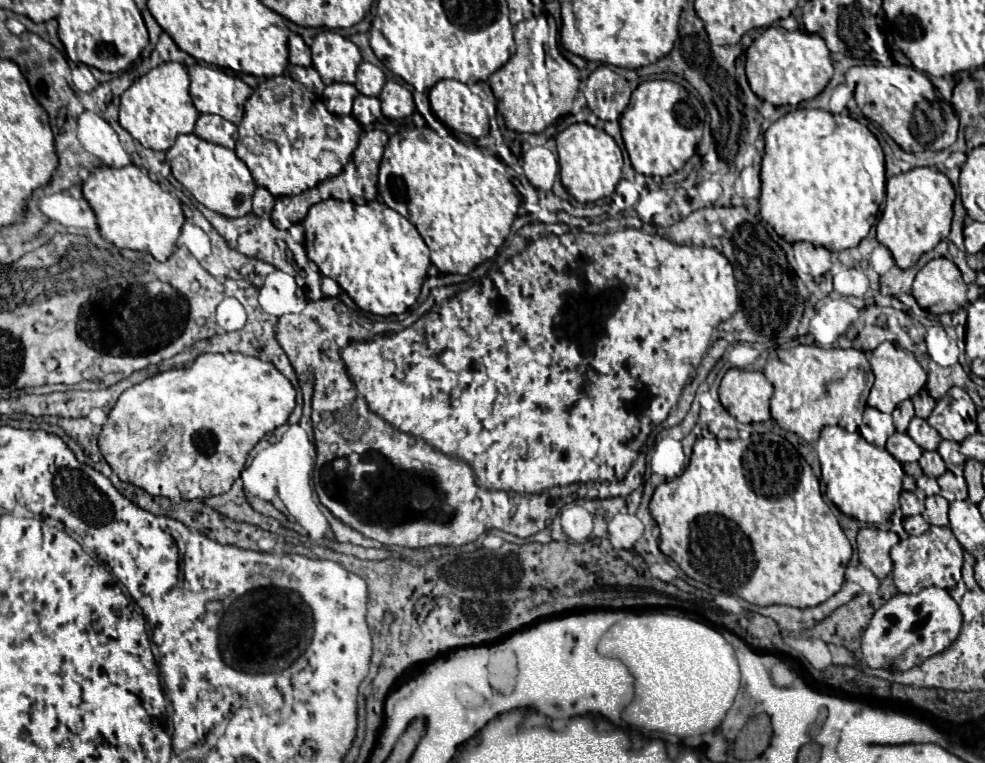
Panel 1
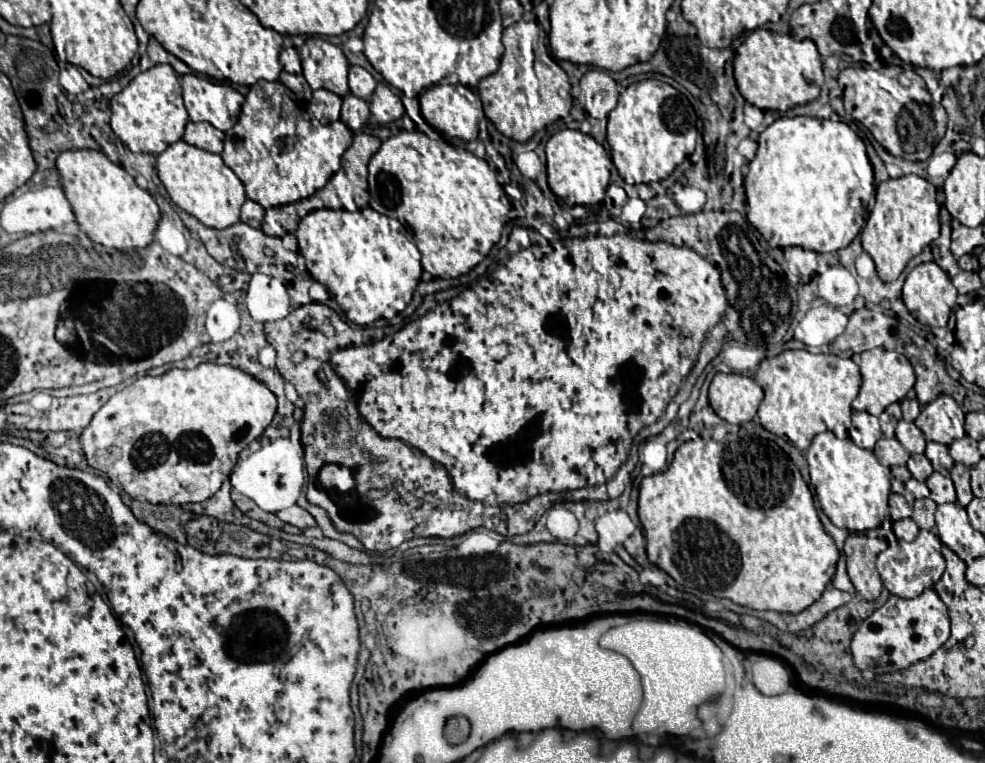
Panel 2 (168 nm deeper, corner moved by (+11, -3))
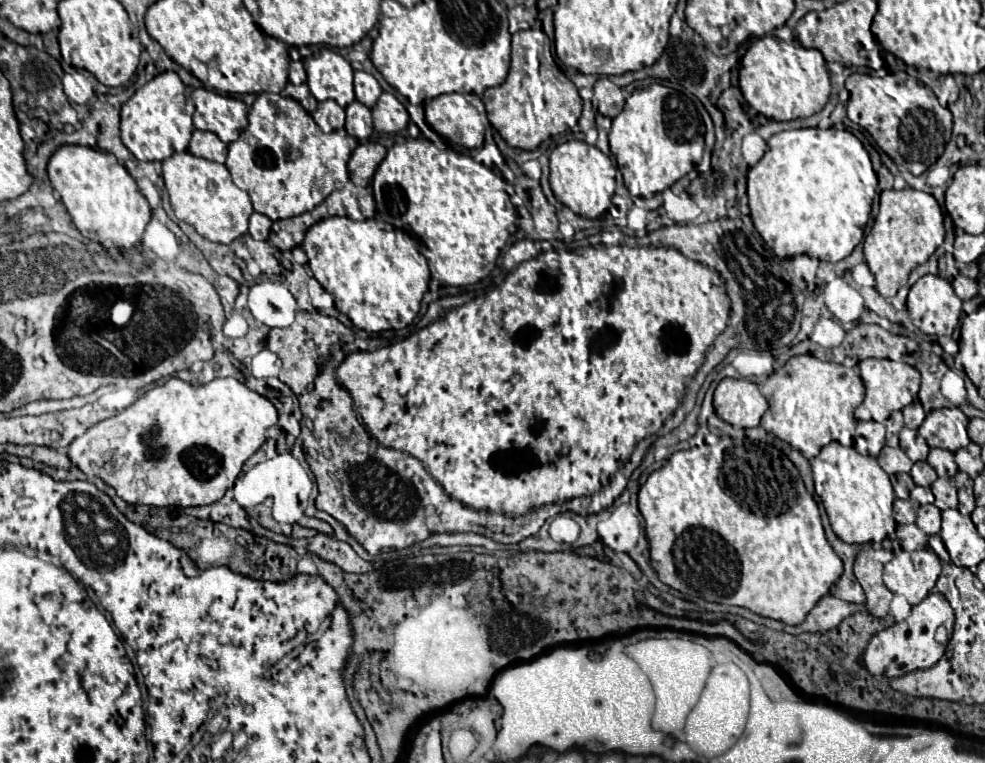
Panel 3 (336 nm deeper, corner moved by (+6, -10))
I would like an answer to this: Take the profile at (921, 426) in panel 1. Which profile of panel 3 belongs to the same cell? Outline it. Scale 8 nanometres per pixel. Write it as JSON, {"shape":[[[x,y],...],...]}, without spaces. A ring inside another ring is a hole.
{"shape":[[[906,426],[902,428],[902,432],[899,434],[899,448],[902,448],[908,454],[908,458],[912,462],[926,460],[930,450],[926,440],[916,430],[910,430]]]}

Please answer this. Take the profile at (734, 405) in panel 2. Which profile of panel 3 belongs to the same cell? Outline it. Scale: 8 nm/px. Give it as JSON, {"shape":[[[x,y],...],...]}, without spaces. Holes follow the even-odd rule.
{"shape":[[[724,378],[714,392],[714,410],[734,428],[754,428],[768,410],[768,402],[754,382]]]}

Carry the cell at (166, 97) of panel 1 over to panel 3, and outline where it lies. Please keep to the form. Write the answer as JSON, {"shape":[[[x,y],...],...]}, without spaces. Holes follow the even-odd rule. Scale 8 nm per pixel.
{"shape":[[[162,72],[136,90],[136,94],[122,106],[122,142],[136,156],[136,160],[166,160],[188,148],[194,130],[194,102],[190,94],[192,88],[184,86],[176,72]]]}

